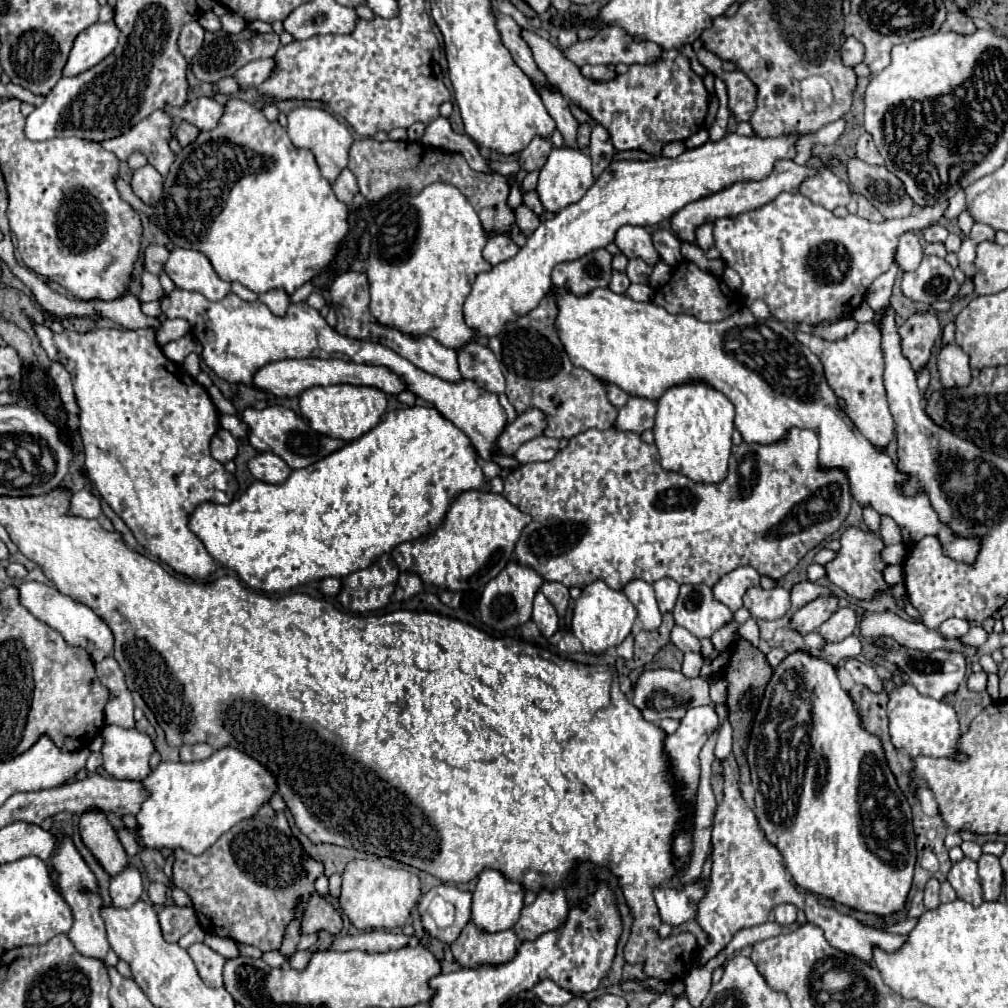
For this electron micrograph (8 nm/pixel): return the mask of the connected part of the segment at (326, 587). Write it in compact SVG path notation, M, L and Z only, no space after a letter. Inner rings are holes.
M329 577L329 579L323 579L321 581L321 591L325 593L325 595L339 595L341 593L341 587L343 587L343 583L341 583L341 579L337 579L337 577Z

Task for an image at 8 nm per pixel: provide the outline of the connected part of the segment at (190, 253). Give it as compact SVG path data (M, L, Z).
M175 247L165 263L165 273L179 289L201 293L209 301L221 301L231 291L231 283L219 279L209 259L195 249Z

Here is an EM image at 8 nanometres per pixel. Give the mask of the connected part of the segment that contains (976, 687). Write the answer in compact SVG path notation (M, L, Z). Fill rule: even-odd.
M985 671L971 673L969 679L967 679L967 687L971 691L985 691L985 685L987 685L987 673Z

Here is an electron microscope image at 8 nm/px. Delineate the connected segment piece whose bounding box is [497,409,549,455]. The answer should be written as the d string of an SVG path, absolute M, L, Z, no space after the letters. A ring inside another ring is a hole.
M533 409L533 411L525 411L521 415L517 415L517 419L505 427L505 431L501 433L497 445L503 453L511 455L517 451L517 447L521 447L525 441L541 437L547 429L547 415L541 409Z

